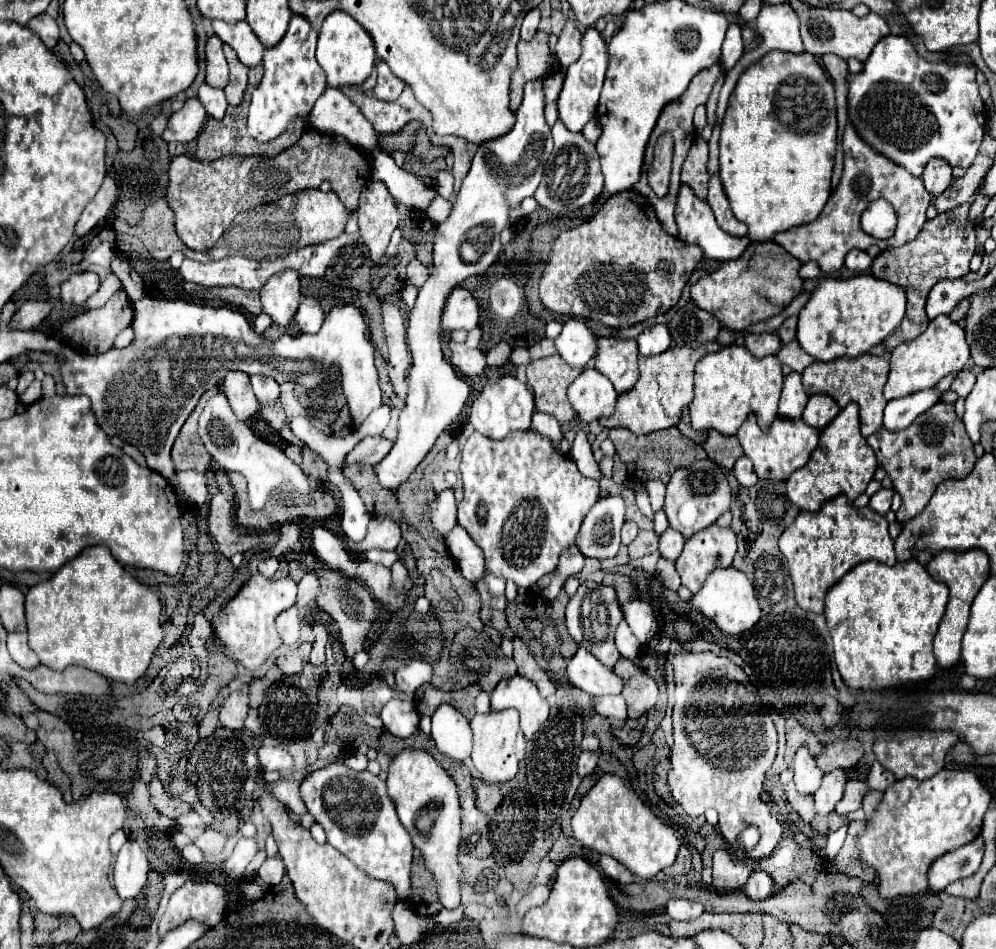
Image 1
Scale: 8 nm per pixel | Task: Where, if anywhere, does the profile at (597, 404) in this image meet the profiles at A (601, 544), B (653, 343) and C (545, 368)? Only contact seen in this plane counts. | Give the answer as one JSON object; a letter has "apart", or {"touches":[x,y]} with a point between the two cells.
{"A":"apart","B":"apart","C":{"touches":[567,390]}}

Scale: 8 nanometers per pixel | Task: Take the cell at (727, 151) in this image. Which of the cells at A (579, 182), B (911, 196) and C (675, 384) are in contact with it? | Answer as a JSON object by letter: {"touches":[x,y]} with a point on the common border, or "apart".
{"A":"apart","B":{"touches":[804,224]},"C":"apart"}

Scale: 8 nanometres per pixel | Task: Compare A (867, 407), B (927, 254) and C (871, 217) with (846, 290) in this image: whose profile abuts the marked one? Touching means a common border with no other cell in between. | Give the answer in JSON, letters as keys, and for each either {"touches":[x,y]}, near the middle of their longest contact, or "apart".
{"A":{"touches":[841,356]},"B":{"touches":[905,297]},"C":"apart"}

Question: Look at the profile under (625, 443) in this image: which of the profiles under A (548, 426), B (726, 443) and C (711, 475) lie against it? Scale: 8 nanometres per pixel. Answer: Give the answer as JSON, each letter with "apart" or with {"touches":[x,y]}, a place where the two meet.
{"A":"apart","B":{"touches":[704,450]},"C":{"touches":[683,468]}}

